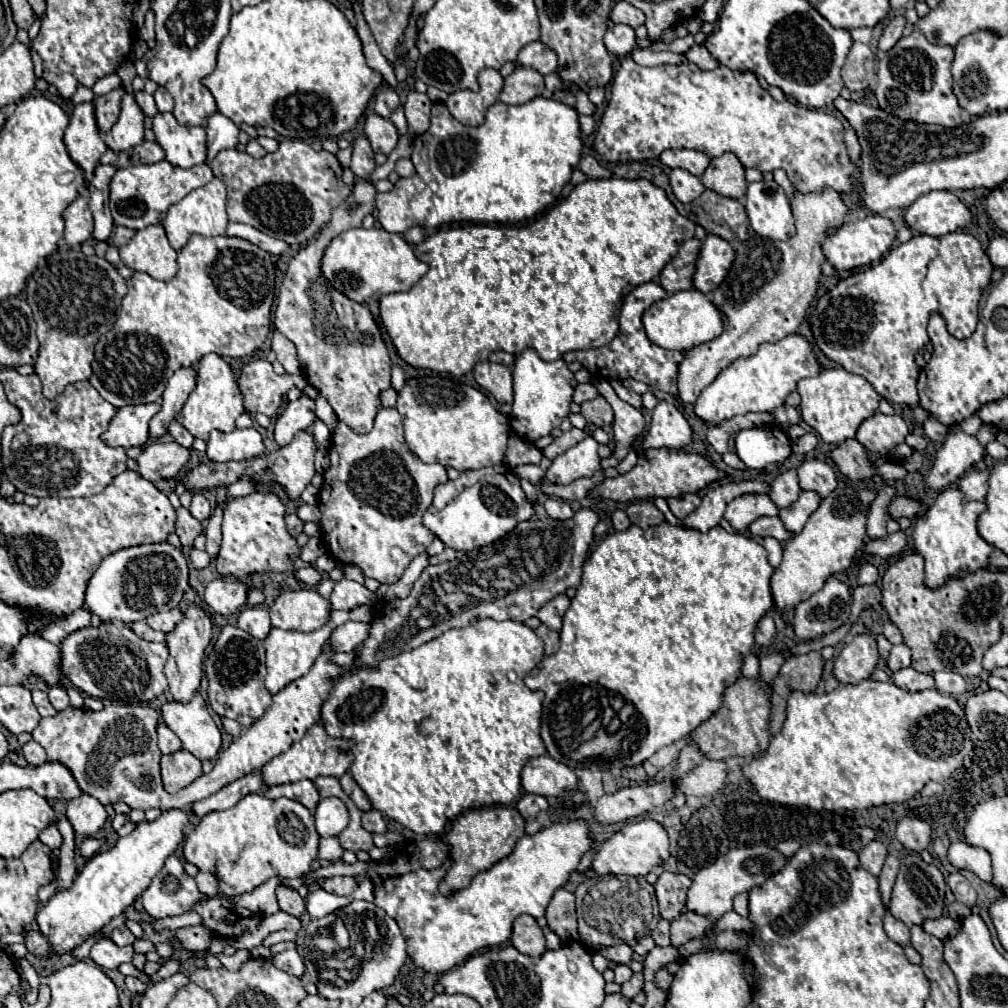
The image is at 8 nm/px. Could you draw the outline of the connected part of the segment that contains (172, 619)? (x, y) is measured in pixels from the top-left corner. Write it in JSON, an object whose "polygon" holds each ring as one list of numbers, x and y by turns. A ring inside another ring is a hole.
{"polygon":[[171,609,171,611,165,611,165,613,155,613,155,615,151,615,151,617,147,619,147,625,149,625,151,629,155,629,155,631,165,631,165,633,169,633,169,631,173,631,173,629,181,623,181,617,183,617,183,613,181,613,179,609]]}

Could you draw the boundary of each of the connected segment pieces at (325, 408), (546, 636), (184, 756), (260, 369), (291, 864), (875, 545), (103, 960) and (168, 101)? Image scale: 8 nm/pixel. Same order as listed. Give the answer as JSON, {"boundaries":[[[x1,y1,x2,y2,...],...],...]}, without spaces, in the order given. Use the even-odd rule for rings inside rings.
{"boundaries":[[[321,393,317,395,317,399,315,399,315,403,317,403,317,417,329,427,329,431,331,431,331,435,335,433,335,429,337,429,337,415,335,415,335,411,331,409,331,405,327,403,327,399,325,397,321,397]],[[543,625,543,627,537,627,535,633,545,643,545,655,551,655,551,653,555,653,559,649,559,633,557,631,553,631,553,629,549,629,549,627]],[[177,751,161,757,161,777,167,793,185,789,197,777,201,777,201,763,189,751]],[[267,359,247,361,237,377,245,411,251,415,263,413,267,417,277,415,283,397,291,387,301,387,305,383,303,375,277,375]],[[257,793,245,795,235,807,225,811,207,813,199,825,185,837,183,855,189,863,197,865,201,871,213,873,223,885,227,885,235,895,251,893,271,877,301,877,311,871,311,863,317,859,319,833,315,831,315,821,307,807,291,799,265,799]],[[903,531,891,533,883,539,867,539,863,551,869,555,879,555,879,557,891,557,901,553,907,547,907,537]],[[109,939,97,941,91,949,91,959,103,969,117,969,121,963,133,961,133,957,135,957,133,947,117,947]],[[159,87,157,91,155,91,155,103,157,103,157,109,159,109,159,113,165,113,165,111,173,111,173,97,167,93,167,89,165,87]]]}

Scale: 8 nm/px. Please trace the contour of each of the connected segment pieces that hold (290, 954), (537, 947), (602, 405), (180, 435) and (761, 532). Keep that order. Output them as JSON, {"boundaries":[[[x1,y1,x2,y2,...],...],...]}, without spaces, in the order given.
{"boundaries":[[[295,947,285,949,285,951,277,953,277,955,273,955,273,959,275,959,275,965,277,965,279,969,285,969,287,973,291,973,291,975,295,975,295,977,303,977,303,975,305,975,303,959,301,959,301,955,297,953]],[[519,915,513,923,513,935,511,945,533,959,539,959,545,953,545,937,541,927,531,915]],[[603,397,585,401,581,405,581,415,587,419,587,423,593,423,597,427,605,427,605,425,613,423,613,409]],[[173,421,173,423,169,425,169,435,171,435,173,441,177,441,181,447,191,449,191,445,193,445,193,435,191,435,183,425,179,425,177,421]],[[759,517,749,525,749,533,759,539,775,537,777,541,787,541,791,537,791,533,783,527,779,517]]]}

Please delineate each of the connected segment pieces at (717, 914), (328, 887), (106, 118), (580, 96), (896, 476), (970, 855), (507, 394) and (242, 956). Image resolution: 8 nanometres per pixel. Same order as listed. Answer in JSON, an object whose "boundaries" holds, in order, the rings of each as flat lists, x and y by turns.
{"boundaries":[[[757,845,757,847,729,849,713,865,709,865,705,869,699,869,695,873,693,883,689,887,689,893,687,893,685,907,687,907,687,911,693,911,693,913,709,917,711,921,717,921,727,911,733,909,733,897,735,895,745,893,745,891,749,891,755,885,761,885,763,881,767,881,767,877,771,877,773,873,777,873,783,865,785,865,785,857,781,857,771,847]],[[331,877,323,881,323,889,327,893,335,893,335,895,351,895,355,891,357,881,353,877]],[[115,89,103,97,95,97,93,99,93,107,95,107,95,119,97,119,97,127,99,131,107,133,113,123,117,121,119,117,119,105,121,105,121,95,123,95,123,89]],[[577,91,577,111,581,115,595,115,597,107,589,101,589,97,583,91]],[[883,463,881,469,879,469,879,475,885,481,901,481,901,479,905,479,907,474,907,469,903,465,899,465,899,463]],[[955,841,949,847,949,863,955,869,973,871,979,879,991,881,991,857,985,849,971,847,965,841]],[[483,361,475,365,473,375,475,381,497,399,497,403,513,403,513,377,509,367]],[[243,949,243,951,237,951,237,953,235,953,235,955,231,955,231,957,225,957,223,953,219,953,219,955,217,955,217,959,219,959,219,961,223,963,223,967,225,967,225,969,229,969,229,971,237,971,237,969,241,967,241,963,243,963,243,961,247,961,249,957,251,957,251,953,249,953,249,951,245,951,245,949]]]}

